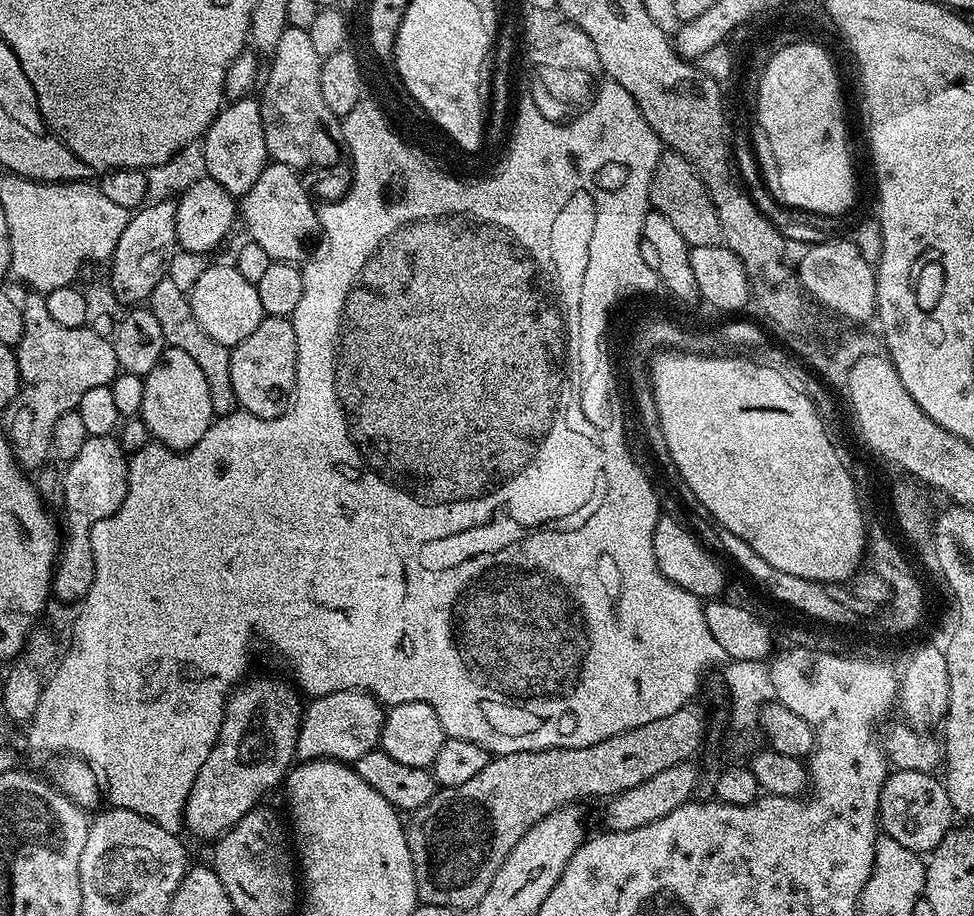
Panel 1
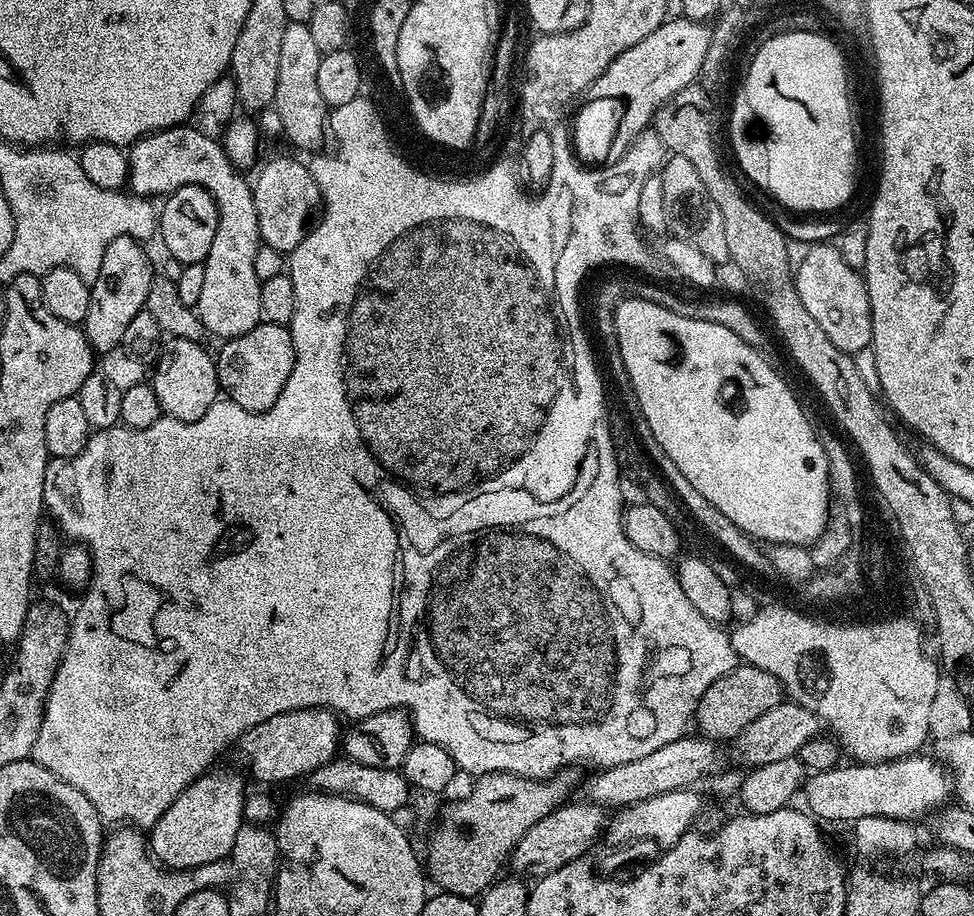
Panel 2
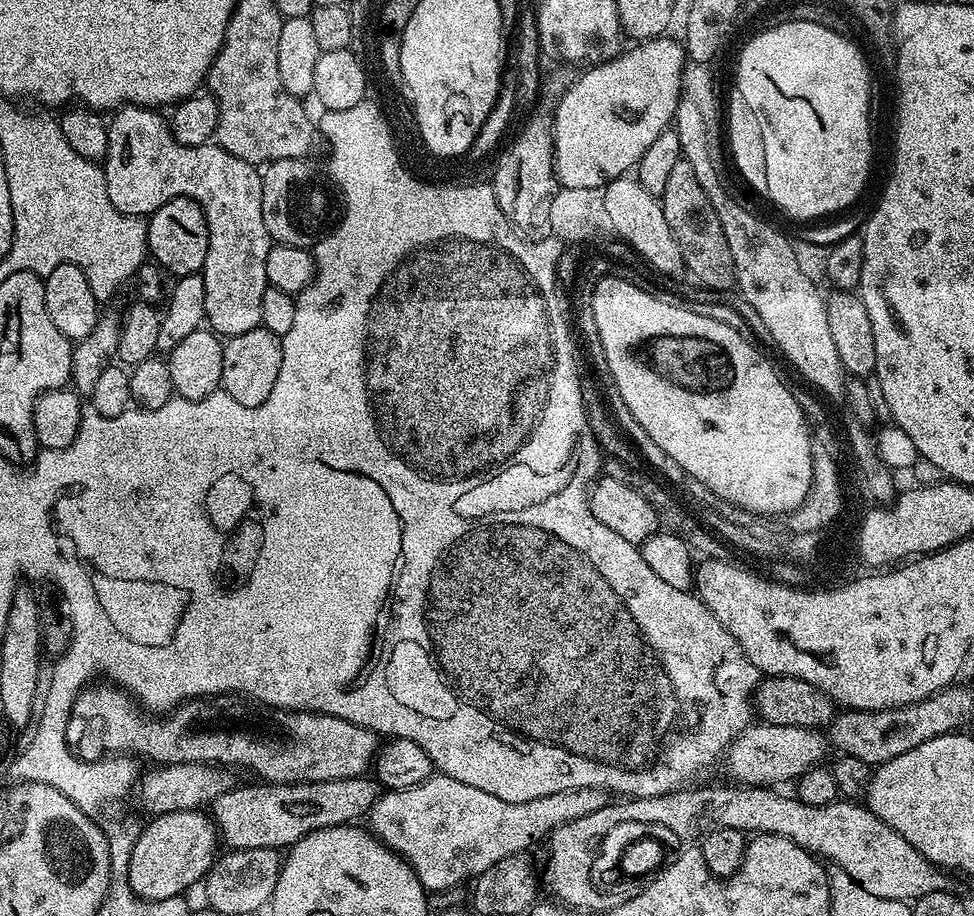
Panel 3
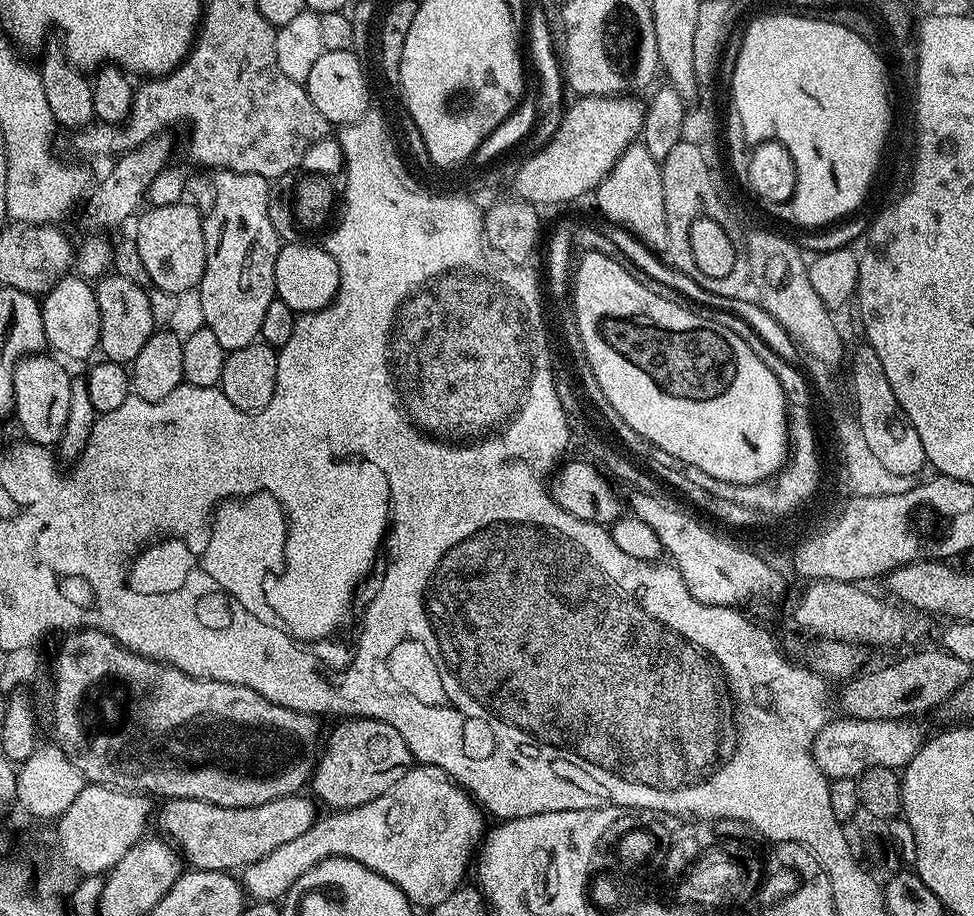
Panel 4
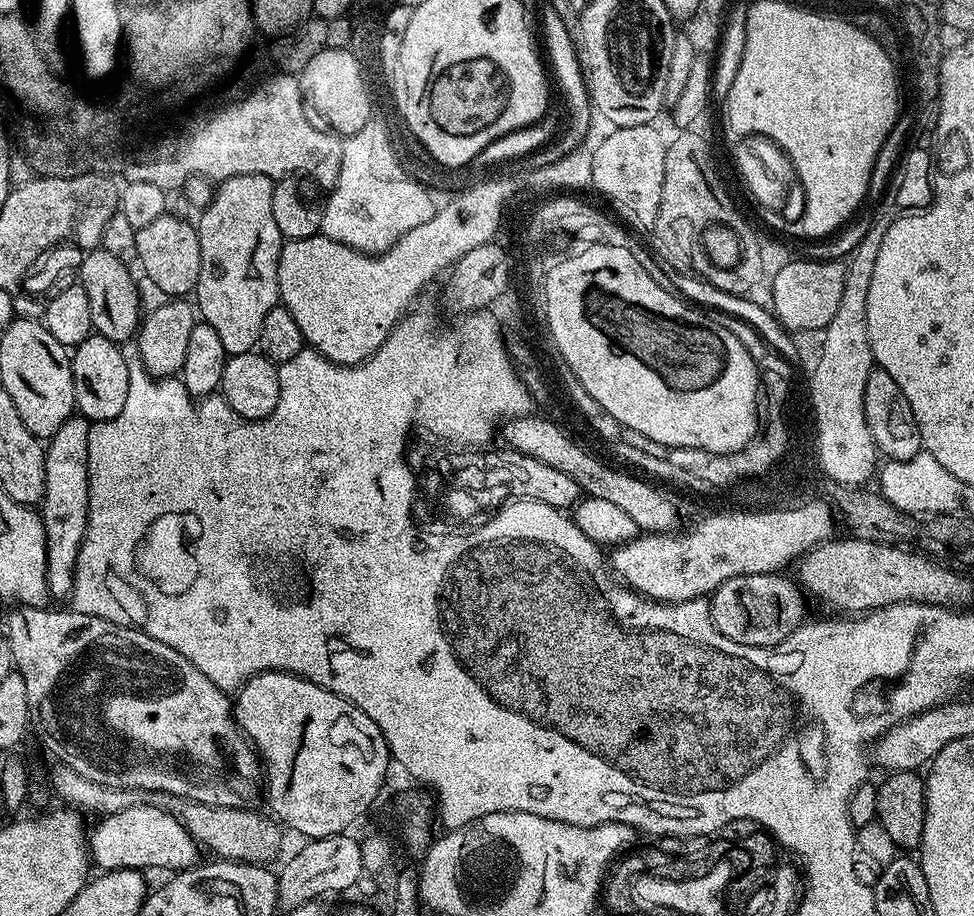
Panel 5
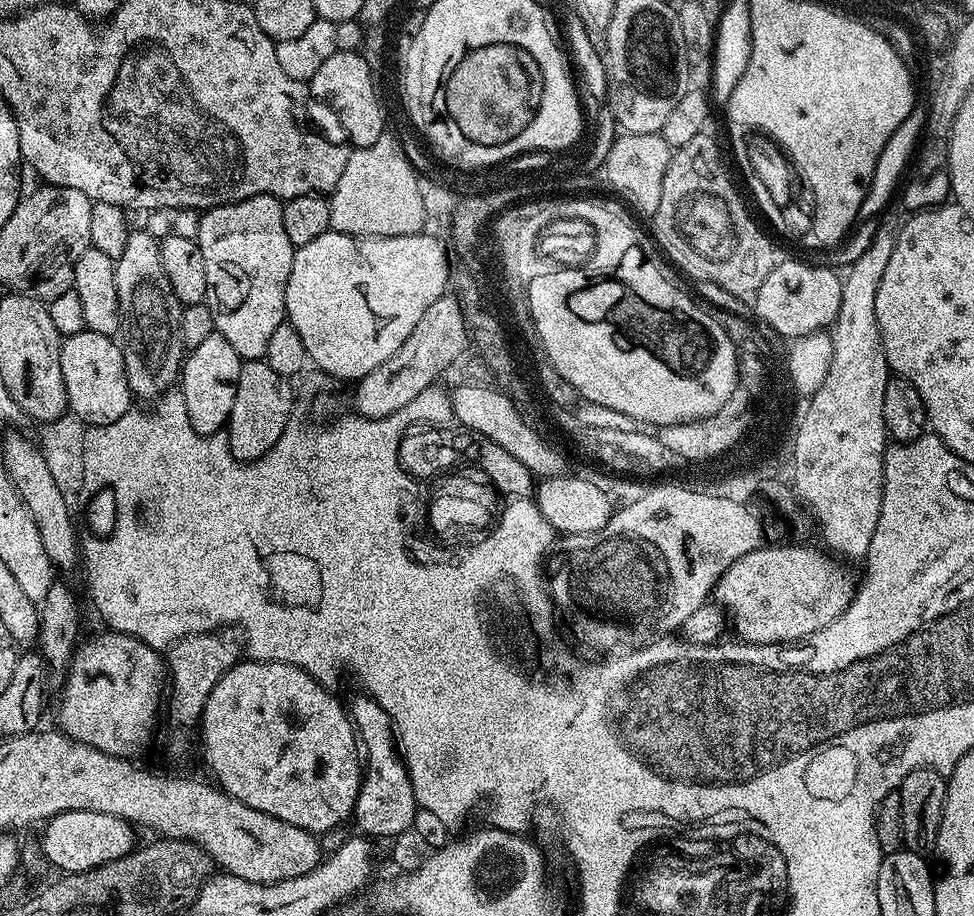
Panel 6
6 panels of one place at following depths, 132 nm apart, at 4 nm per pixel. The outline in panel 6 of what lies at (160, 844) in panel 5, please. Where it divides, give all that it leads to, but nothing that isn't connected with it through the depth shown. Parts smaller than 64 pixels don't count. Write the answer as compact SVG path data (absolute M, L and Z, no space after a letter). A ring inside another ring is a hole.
M63 812L53 816L42 828L43 846L45 856L53 869L61 868L61 873L85 872L94 870L106 862L114 862L118 858L127 856L137 847L137 829L128 821L118 818L114 814L98 814L97 812Z

